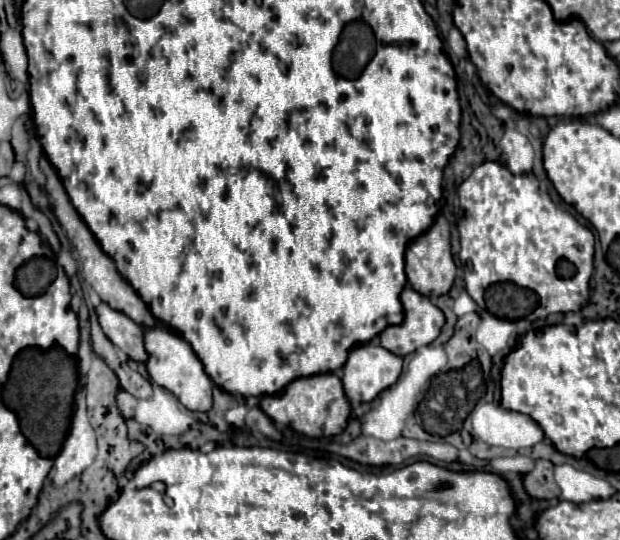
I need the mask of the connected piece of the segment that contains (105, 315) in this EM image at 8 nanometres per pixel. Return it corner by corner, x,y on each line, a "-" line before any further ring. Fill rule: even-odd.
107,303
97,307
99,323
103,333
109,337
113,345
117,345
123,353
127,353
135,361
147,361
147,353
143,349
143,327
129,319
125,313
111,309

